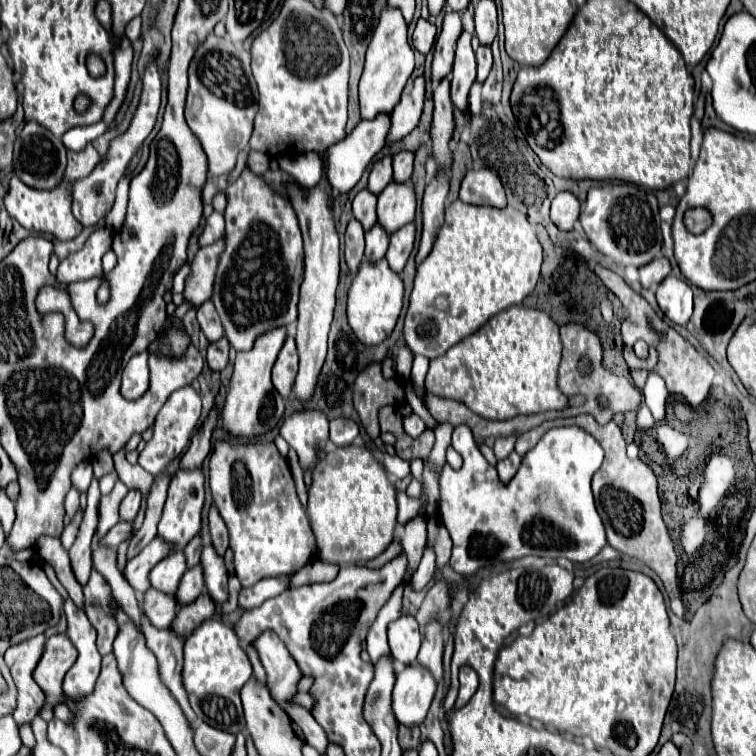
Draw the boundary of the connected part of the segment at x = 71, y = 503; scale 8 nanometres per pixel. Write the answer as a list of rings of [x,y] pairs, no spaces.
[[[71,487],[70,491],[67,493],[64,507],[66,514],[69,516],[70,520],[72,521],[76,512],[80,507],[80,492],[75,488]]]

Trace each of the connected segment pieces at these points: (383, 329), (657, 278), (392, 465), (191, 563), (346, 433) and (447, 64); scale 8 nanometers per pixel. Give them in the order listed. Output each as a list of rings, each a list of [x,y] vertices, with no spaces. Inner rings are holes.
[[[382,257],[380,261],[364,259],[348,291],[348,323],[356,333],[356,337],[366,345],[384,341],[398,321],[402,309],[402,297],[404,297],[402,277],[390,269],[386,257]]]
[[[658,257],[650,261],[648,265],[640,267],[640,281],[648,289],[650,285],[660,283],[668,273],[670,273],[670,261],[666,257]]]
[[[386,453],[382,465],[384,465],[384,469],[386,469],[386,473],[390,475],[392,481],[396,481],[396,479],[404,479],[404,477],[410,475],[410,463],[408,463],[408,461],[402,461],[402,459],[396,457],[396,455],[390,457],[390,455]]]
[[[200,535],[194,537],[194,539],[186,545],[184,555],[186,555],[186,565],[188,565],[190,569],[200,563],[200,549],[202,549],[202,539],[200,539]]]
[[[332,419],[330,421],[332,429],[332,443],[334,445],[350,445],[358,437],[358,425],[350,419]]]
[[[454,11],[446,13],[442,31],[434,45],[434,61],[432,61],[432,83],[434,85],[450,73],[452,61],[454,61],[454,49],[456,49],[456,41],[460,33],[462,33],[460,13],[454,13]]]

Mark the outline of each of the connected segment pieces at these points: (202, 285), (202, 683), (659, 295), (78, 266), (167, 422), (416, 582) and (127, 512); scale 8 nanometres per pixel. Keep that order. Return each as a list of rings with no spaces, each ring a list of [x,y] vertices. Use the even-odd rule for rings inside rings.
[[[224,237],[214,241],[212,245],[200,247],[194,261],[192,261],[192,275],[186,281],[184,297],[200,307],[204,301],[212,297],[212,281],[216,279],[216,265],[220,253],[224,251]]]
[[[206,619],[184,641],[184,687],[190,705],[200,721],[220,731],[238,735],[244,731],[244,711],[240,703],[240,689],[252,677],[252,665],[246,651],[240,647],[236,633],[218,619]]]
[[[668,275],[660,283],[656,291],[656,299],[658,299],[660,309],[672,323],[676,325],[688,323],[692,315],[692,287],[686,281],[674,275]]]
[[[98,227],[92,231],[84,247],[76,253],[70,253],[56,271],[58,283],[86,281],[92,277],[106,277],[102,271],[102,255],[112,247],[112,229]]]
[[[190,385],[184,387],[184,389],[174,391],[168,397],[166,405],[160,409],[160,413],[156,417],[156,423],[154,423],[154,437],[146,443],[144,451],[140,453],[138,463],[152,475],[162,473],[166,469],[166,465],[186,449],[198,419],[200,419],[200,395]]]
[[[426,547],[424,549],[424,555],[422,555],[422,561],[420,561],[420,565],[418,565],[418,569],[416,569],[416,573],[412,575],[412,587],[416,589],[416,591],[420,591],[430,579],[432,579],[432,575],[434,575],[434,549],[432,547]]]
[[[130,489],[128,495],[124,497],[122,505],[120,505],[120,519],[134,521],[136,513],[140,509],[140,503],[142,503],[142,493],[138,489]]]

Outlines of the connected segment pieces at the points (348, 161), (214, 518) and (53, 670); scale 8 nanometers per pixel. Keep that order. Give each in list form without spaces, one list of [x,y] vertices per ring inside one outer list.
[[[380,113],[380,117],[374,117],[372,121],[362,121],[346,139],[338,141],[336,145],[332,145],[328,149],[328,153],[324,153],[324,157],[328,161],[328,173],[326,173],[328,181],[338,193],[350,191],[360,181],[366,165],[384,147],[386,135],[388,135],[388,125],[390,125],[390,115]]]
[[[210,505],[208,519],[210,519],[210,535],[212,535],[214,549],[218,555],[224,555],[228,549],[228,529],[224,527],[224,521],[214,505]]]
[[[64,633],[46,639],[42,659],[38,661],[32,673],[34,681],[40,685],[40,689],[44,689],[46,701],[38,713],[44,721],[50,721],[54,717],[54,711],[46,709],[52,709],[54,705],[58,705],[54,701],[62,699],[62,679],[68,673],[68,669],[74,665],[74,661],[76,661],[76,647],[68,641]]]

